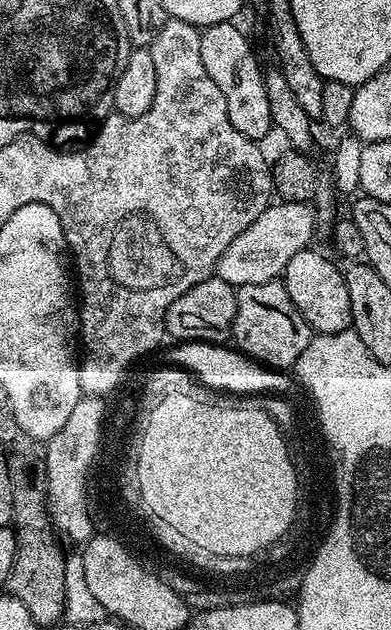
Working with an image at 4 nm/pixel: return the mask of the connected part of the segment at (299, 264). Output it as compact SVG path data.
M306 248L295 252L295 256L287 260L287 268L283 275L287 296L291 296L291 304L299 308L303 320L307 320L310 331L338 334L350 329L353 324L351 299L347 297L345 276L340 265L337 267L327 255L313 249Z

